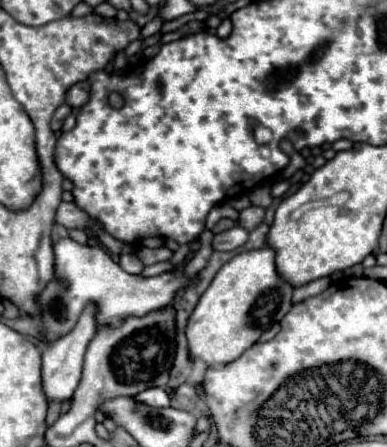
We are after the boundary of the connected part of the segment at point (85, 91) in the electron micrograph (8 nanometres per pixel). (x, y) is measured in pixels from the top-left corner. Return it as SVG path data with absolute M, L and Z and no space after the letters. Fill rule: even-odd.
M77 82L67 90L65 104L71 106L71 108L79 108L87 102L87 98L89 98L89 84L87 82Z

